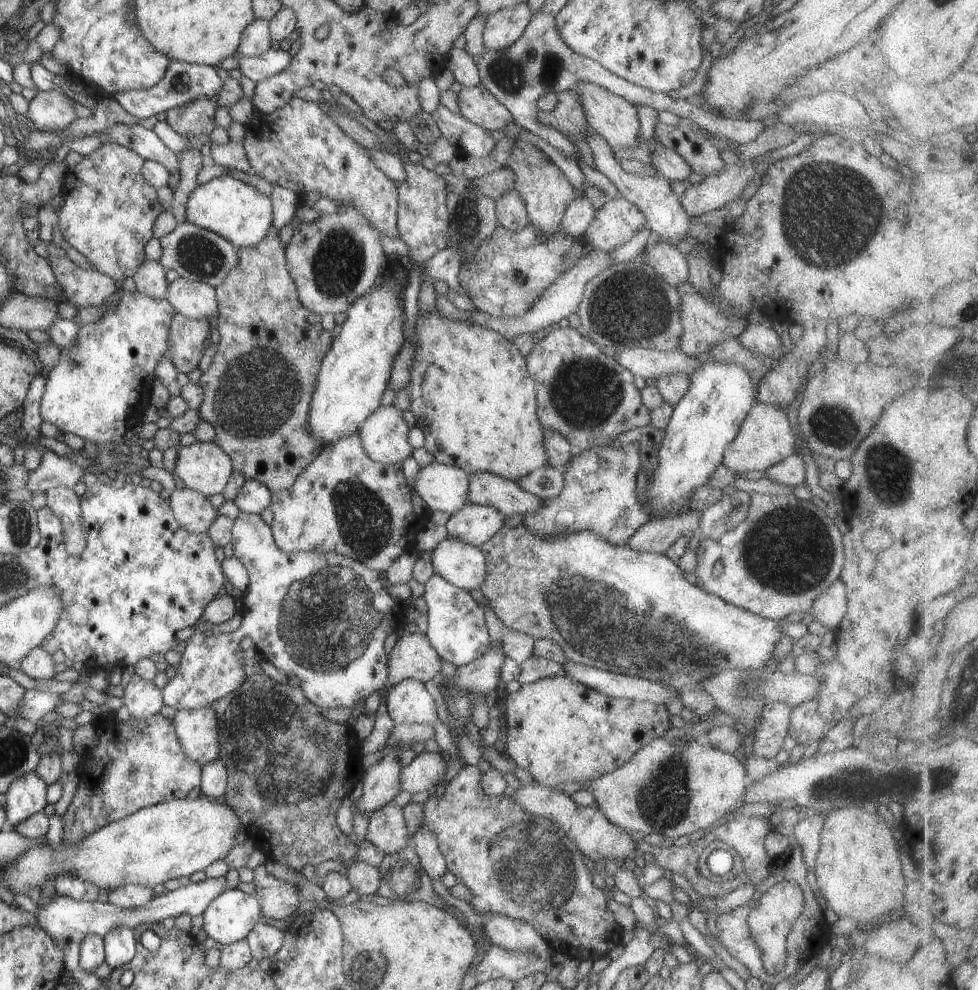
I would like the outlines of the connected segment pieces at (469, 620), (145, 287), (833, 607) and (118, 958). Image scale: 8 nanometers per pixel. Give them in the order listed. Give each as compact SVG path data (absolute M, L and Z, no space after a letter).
M437 573L424 583L423 599L427 606L427 629L423 634L437 656L451 667L460 667L475 660L490 646L482 606L475 602L465 589L445 582Z
M144 259L143 264L139 265L130 277L139 294L152 299L163 299L168 285L165 272L157 261Z
M840 579L835 580L825 592L821 592L811 608L808 609L809 618L823 626L827 626L830 630L836 629L841 618L846 612L847 599L843 582Z
M115 927L102 936L104 962L112 969L119 968L134 957L134 930L129 927Z

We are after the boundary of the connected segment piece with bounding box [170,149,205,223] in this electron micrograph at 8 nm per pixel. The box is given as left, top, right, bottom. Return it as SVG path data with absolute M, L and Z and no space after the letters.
M196 149L180 151L175 157L178 162L179 182L172 191L170 210L176 223L181 223L185 221L184 214L188 196L197 186L195 176L205 163L205 159Z

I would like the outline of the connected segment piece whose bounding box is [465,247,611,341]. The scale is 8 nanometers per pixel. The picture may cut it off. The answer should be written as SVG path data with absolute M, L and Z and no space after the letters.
M589 247L584 252L583 256L579 258L573 266L561 273L539 296L533 303L533 306L520 317L499 317L493 318L485 316L481 311L475 312L473 316L465 315L465 320L492 330L507 340L512 340L518 334L534 333L539 328L544 328L554 322L558 322L561 318L567 318L571 313L576 312L579 301L582 297L582 290L585 283L593 280L594 276L601 272L610 264L610 256L608 251L593 249Z

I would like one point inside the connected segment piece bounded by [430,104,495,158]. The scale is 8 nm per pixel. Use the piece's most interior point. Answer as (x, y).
(468, 138)

